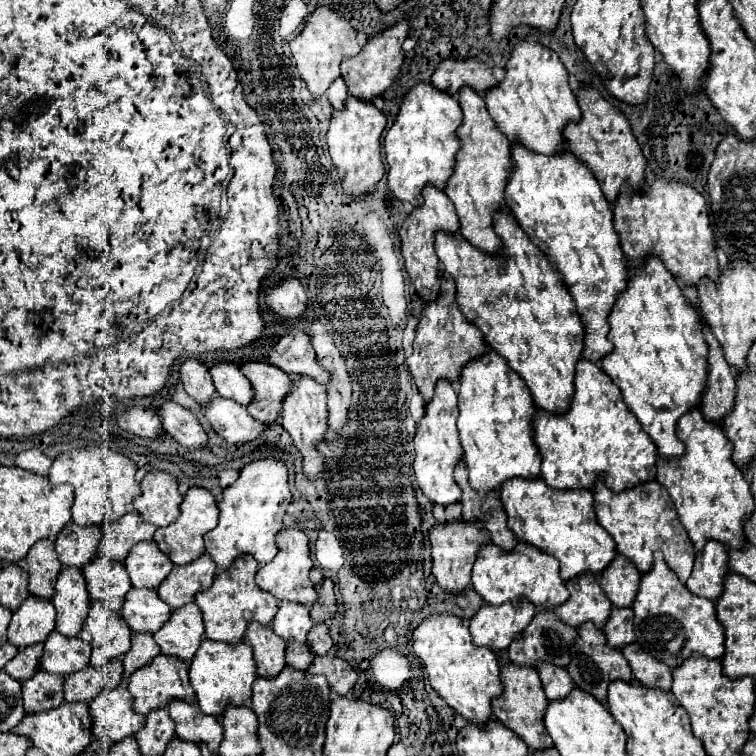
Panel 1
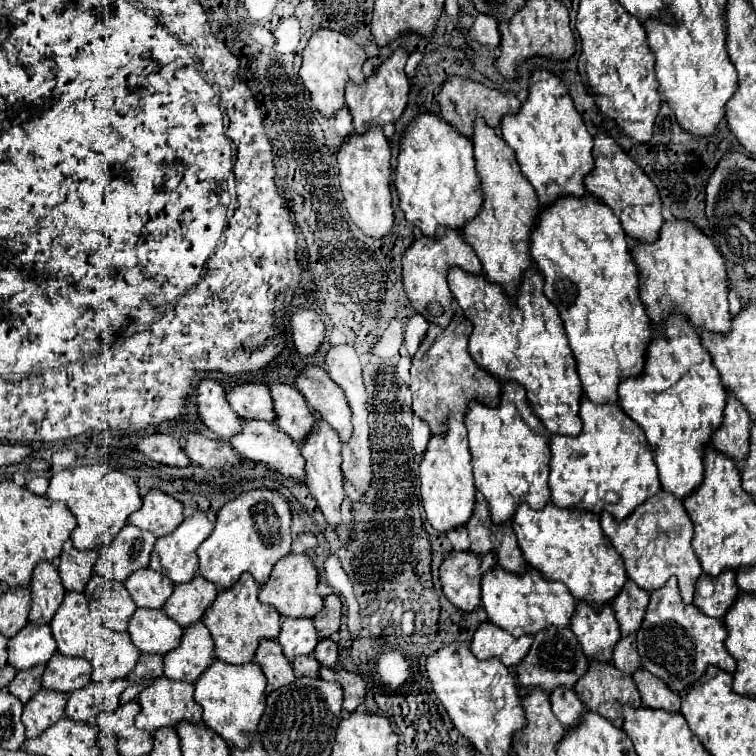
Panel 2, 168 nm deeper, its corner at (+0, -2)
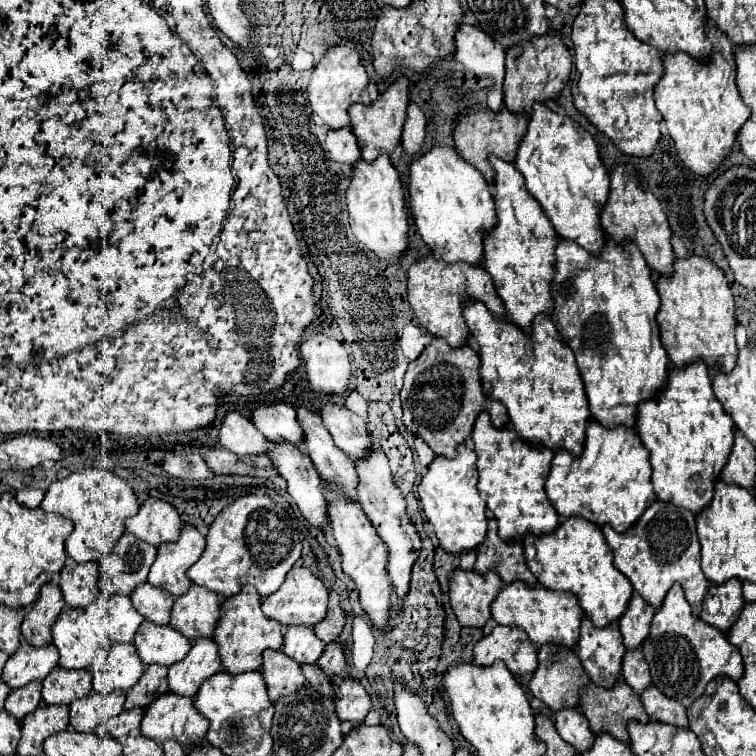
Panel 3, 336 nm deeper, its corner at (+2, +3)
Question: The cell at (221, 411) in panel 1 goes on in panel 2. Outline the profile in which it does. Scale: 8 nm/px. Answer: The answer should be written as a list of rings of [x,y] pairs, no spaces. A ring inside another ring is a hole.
[[[240,418],[240,426],[242,430],[238,434],[234,434],[228,442],[230,446],[248,460],[256,460],[256,462],[264,462],[270,468],[282,472],[288,478],[294,480],[304,480],[304,458],[298,450],[298,444],[294,444],[288,434],[284,434],[282,430],[278,430],[274,424],[264,422],[264,420],[242,420]]]

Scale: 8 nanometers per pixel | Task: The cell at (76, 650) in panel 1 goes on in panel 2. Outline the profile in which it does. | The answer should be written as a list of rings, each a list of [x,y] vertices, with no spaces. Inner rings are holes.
[[[54,652],[42,674],[42,686],[68,694],[86,686],[90,682],[90,674],[92,664],[86,658],[64,656],[60,652]]]

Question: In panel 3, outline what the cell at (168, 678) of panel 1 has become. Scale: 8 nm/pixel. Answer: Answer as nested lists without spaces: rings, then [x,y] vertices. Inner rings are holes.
[[[166,693],[160,695],[158,699],[154,699],[154,705],[150,705],[150,709],[146,709],[146,715],[142,719],[142,735],[150,737],[158,743],[172,739],[178,741],[184,747],[196,747],[200,743],[206,741],[206,731],[208,731],[208,721],[196,711],[194,703],[190,697],[178,697],[174,693]]]

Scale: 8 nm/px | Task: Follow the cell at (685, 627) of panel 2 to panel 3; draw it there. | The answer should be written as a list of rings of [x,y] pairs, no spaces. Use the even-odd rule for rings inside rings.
[[[674,585],[662,607],[652,619],[652,631],[642,645],[642,653],[650,665],[652,685],[666,697],[676,699],[686,709],[706,693],[706,685],[716,677],[728,677],[738,681],[744,673],[742,657],[734,645],[712,625],[706,625],[700,617],[694,617],[680,585]]]

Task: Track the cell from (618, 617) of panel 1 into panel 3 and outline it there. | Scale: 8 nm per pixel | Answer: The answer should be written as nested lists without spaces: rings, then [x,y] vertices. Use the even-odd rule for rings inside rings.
[[[640,649],[626,651],[622,661],[622,677],[638,695],[650,685],[650,671]]]

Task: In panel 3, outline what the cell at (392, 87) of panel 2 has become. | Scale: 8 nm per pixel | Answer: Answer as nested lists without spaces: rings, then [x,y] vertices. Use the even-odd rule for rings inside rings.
[[[402,79],[398,83],[392,83],[380,97],[378,101],[374,101],[372,105],[364,107],[364,105],[352,105],[350,107],[350,119],[352,119],[352,133],[358,139],[360,151],[362,151],[362,159],[364,161],[374,161],[380,153],[392,155],[392,151],[396,149],[396,145],[400,143],[402,137],[402,127],[406,121],[406,109],[408,109],[408,81]]]

